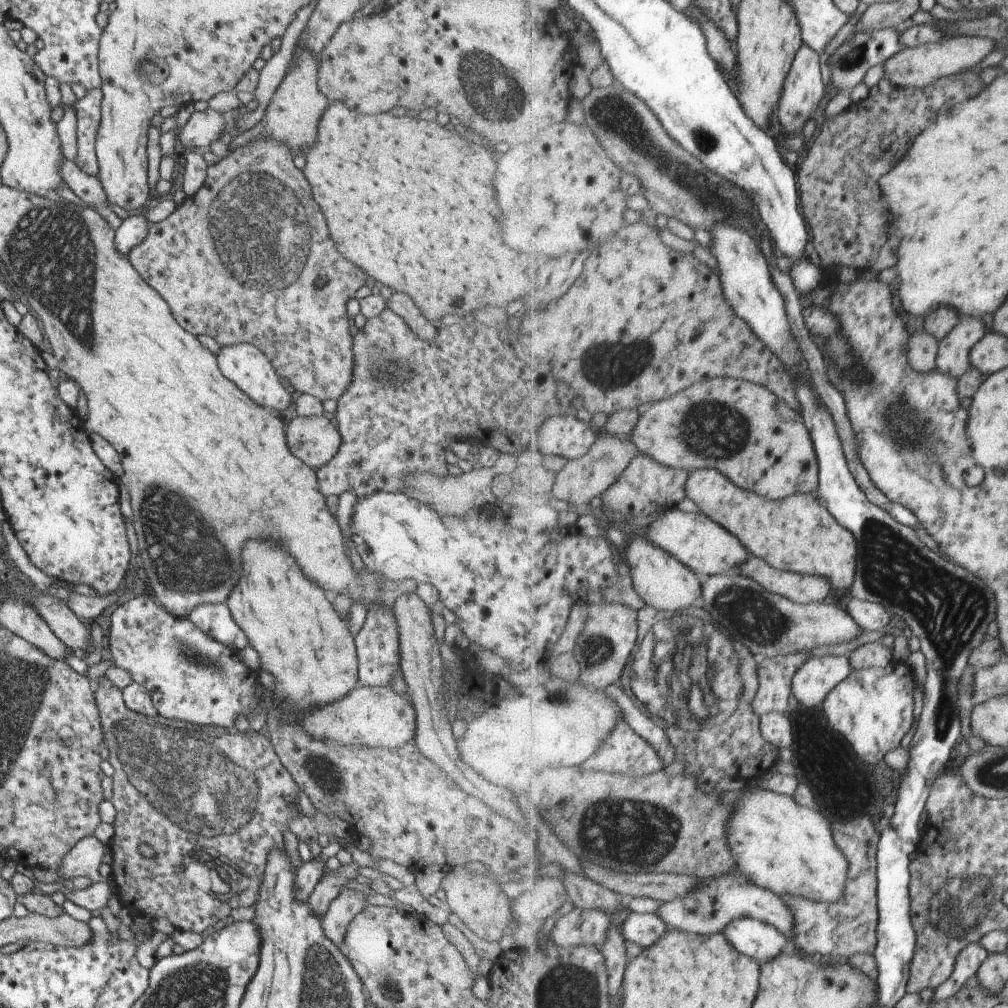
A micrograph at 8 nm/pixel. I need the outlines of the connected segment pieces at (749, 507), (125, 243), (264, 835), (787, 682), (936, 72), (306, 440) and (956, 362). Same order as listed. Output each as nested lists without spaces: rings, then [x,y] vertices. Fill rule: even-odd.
[[[695,469],[688,471],[690,477],[686,482],[687,498],[691,499],[698,510],[710,516],[716,523],[726,527],[748,548],[751,554],[765,558],[775,568],[793,570],[822,576],[830,579],[837,590],[845,588],[851,590],[858,568],[858,542],[853,533],[845,528],[831,514],[831,511],[820,500],[817,494],[799,493],[784,498],[783,500],[771,500],[738,487],[727,475],[715,469]]]
[[[143,214],[129,216],[126,220],[118,221],[114,230],[114,245],[116,251],[126,258],[126,254],[137,246],[147,234],[150,222]]]
[[[105,676],[92,682],[92,686],[103,731],[103,743],[110,751],[108,762],[114,768],[110,802],[116,814],[112,822],[114,834],[108,845],[112,858],[109,879],[116,888],[115,896],[131,914],[147,916],[150,920],[162,916],[175,929],[204,935],[230,918],[231,908],[224,900],[226,895],[221,896],[211,890],[211,878],[223,879],[223,876],[211,872],[209,880],[205,882],[205,886],[209,888],[207,892],[211,894],[201,894],[201,890],[193,888],[201,886],[201,882],[185,882],[183,878],[179,878],[181,848],[162,844],[171,841],[171,844],[183,844],[189,850],[193,840],[197,840],[203,850],[211,848],[213,852],[229,860],[227,866],[221,866],[225,874],[229,874],[229,870],[233,872],[233,878],[227,879],[227,883],[234,883],[239,877],[261,878],[269,849],[283,849],[281,832],[287,829],[287,819],[299,814],[299,810],[293,809],[291,813],[285,806],[285,796],[297,798],[299,788],[283,768],[264,731],[241,733],[235,726],[199,726],[175,718],[163,718],[157,713],[152,718],[144,717],[143,714],[133,713],[124,705],[121,689],[115,688]],[[140,844],[149,845],[154,855],[151,858],[144,857],[138,851]]]
[[[805,651],[759,658],[760,687],[752,702],[753,710],[761,717],[769,713],[785,713],[793,694],[794,676],[811,658]]]
[[[975,35],[972,37],[951,36],[947,40],[936,43],[922,44],[916,47],[907,47],[899,54],[885,62],[885,76],[895,87],[925,88],[939,79],[945,79],[961,71],[973,69],[981,64],[992,49],[996,48],[996,42],[989,38]]]
[[[326,414],[291,418],[285,430],[285,440],[291,454],[312,470],[326,465],[341,442],[334,421]]]
[[[961,318],[960,323],[948,334],[947,338],[939,341],[939,352],[936,360],[937,370],[942,373],[961,378],[971,367],[970,352],[983,337],[986,336],[985,324],[977,318]]]

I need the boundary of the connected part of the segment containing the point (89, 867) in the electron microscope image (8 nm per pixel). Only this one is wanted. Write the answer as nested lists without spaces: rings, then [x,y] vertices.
[[[95,836],[83,837],[63,857],[60,868],[56,873],[65,878],[87,877],[89,880],[97,882],[97,880],[101,880],[97,868],[99,868],[105,853],[103,843],[97,840]]]

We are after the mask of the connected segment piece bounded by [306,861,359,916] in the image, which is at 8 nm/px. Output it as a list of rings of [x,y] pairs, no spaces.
[[[354,861],[345,865],[331,864],[329,873],[318,880],[306,900],[314,914],[321,916],[327,910],[331,900],[340,893],[339,890],[357,876],[357,870],[359,866]]]

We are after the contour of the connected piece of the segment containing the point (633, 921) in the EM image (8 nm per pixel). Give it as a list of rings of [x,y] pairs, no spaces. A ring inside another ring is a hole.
[[[632,911],[623,923],[625,940],[639,944],[642,948],[652,947],[669,930],[668,924],[655,913]]]

